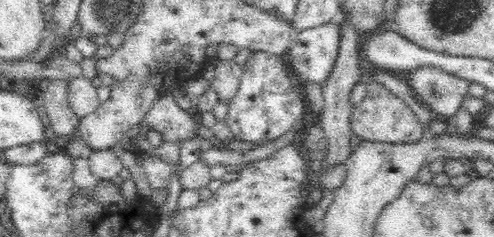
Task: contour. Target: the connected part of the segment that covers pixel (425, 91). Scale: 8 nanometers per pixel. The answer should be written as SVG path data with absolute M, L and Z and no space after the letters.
M423 67L410 73L407 85L417 95L417 100L434 113L449 118L456 116L463 101L471 97L473 82L435 67Z

